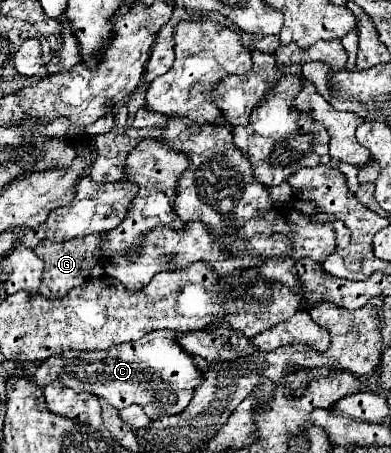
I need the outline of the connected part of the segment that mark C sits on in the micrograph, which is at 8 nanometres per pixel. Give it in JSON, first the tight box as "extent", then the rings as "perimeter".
{"extent":[32,330,202,420],"perimeter":[[[154,330],[142,340],[112,346],[108,350],[68,350],[44,360],[32,376],[32,382],[36,382],[38,386],[46,386],[48,382],[60,380],[64,382],[64,386],[76,392],[90,392],[98,398],[104,398],[118,410],[130,404],[138,404],[152,420],[164,414],[180,414],[190,404],[194,388],[200,384],[202,376],[194,364],[192,354],[188,354],[176,342],[178,336],[180,334],[172,330]]]}

